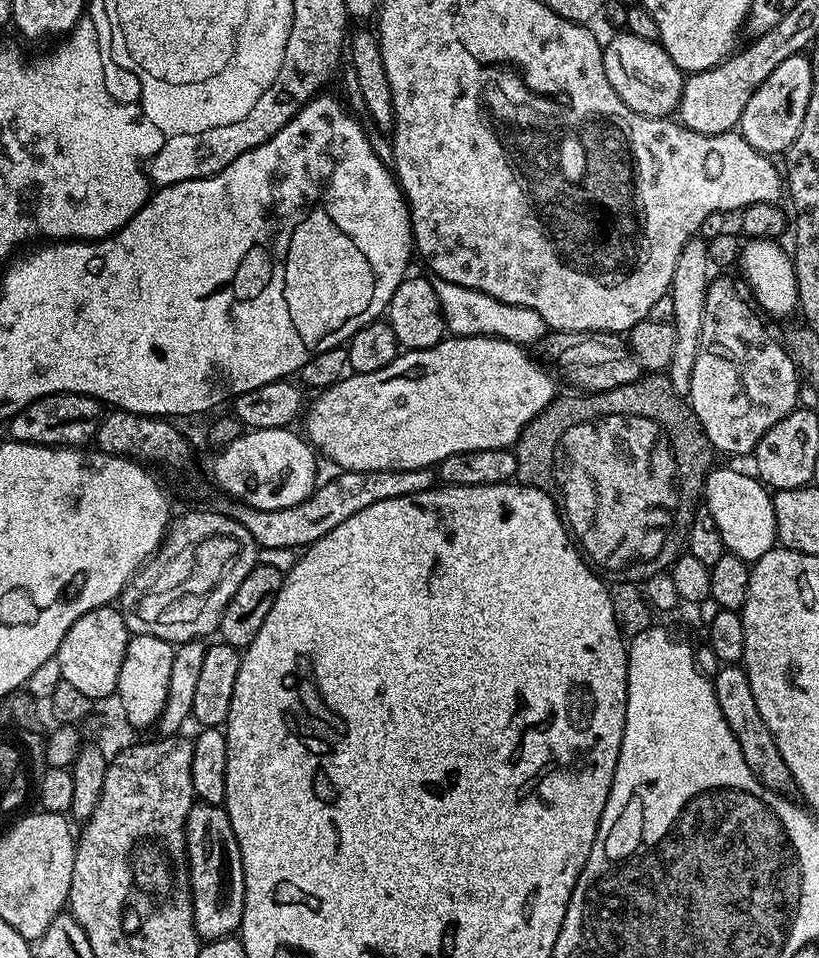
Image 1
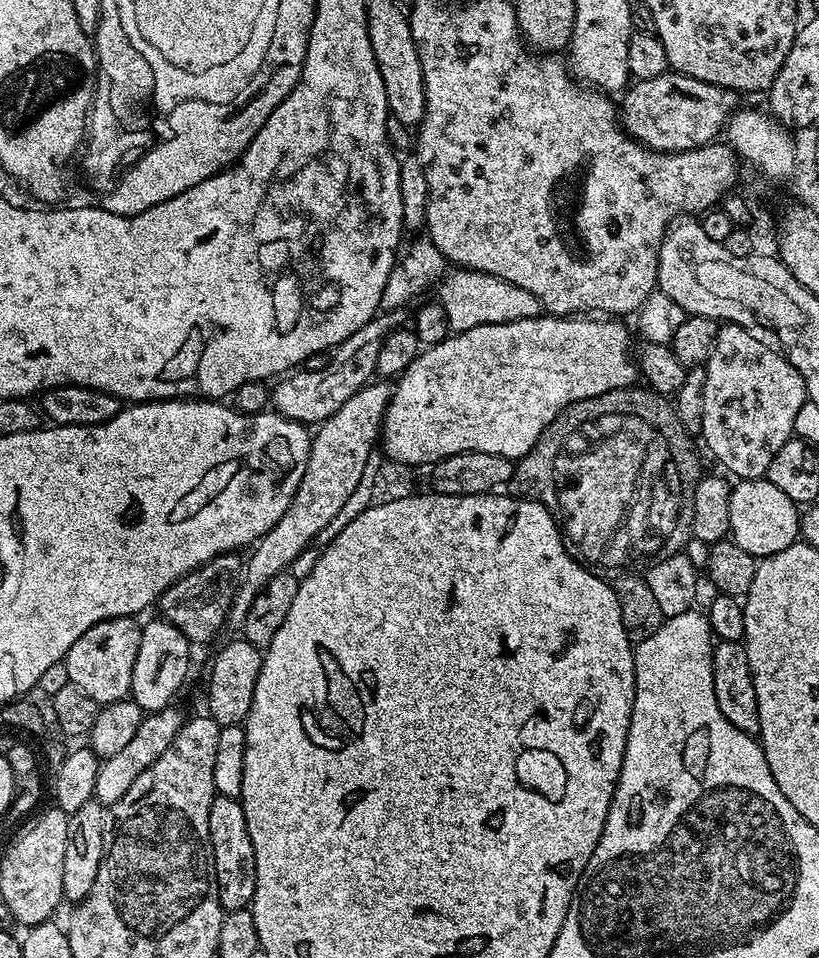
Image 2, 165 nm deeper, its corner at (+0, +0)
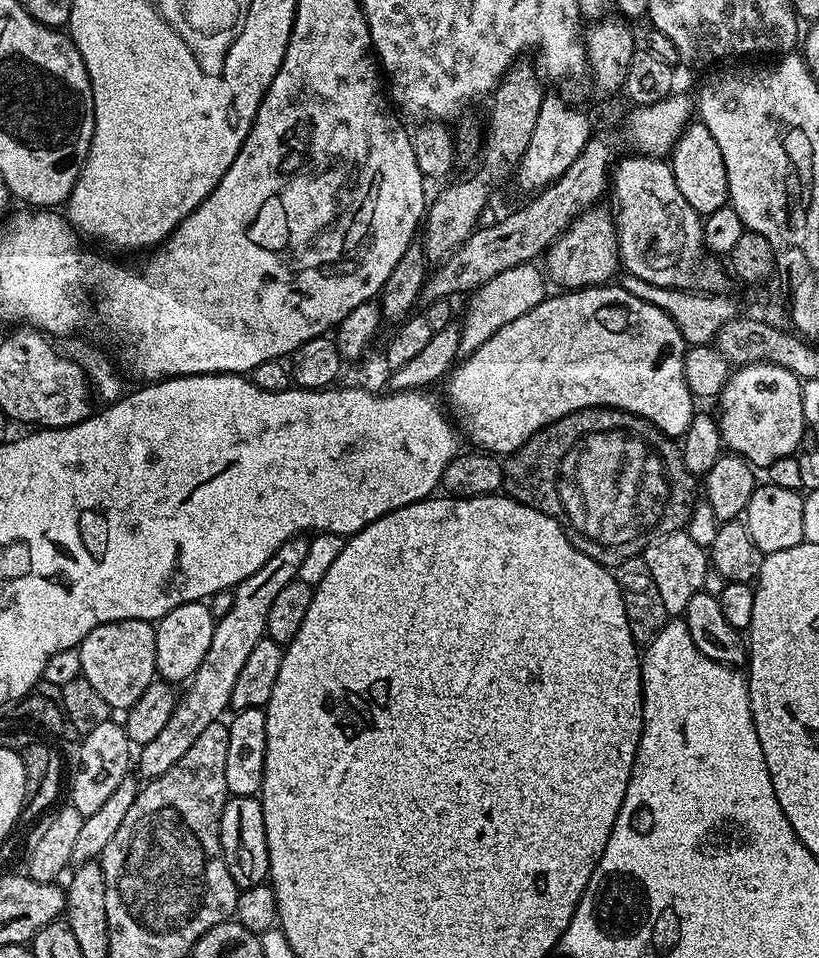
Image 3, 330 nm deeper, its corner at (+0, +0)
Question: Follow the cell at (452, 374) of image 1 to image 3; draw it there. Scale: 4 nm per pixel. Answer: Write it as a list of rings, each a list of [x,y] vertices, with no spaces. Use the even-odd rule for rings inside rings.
[[[612,282],[595,288],[564,290],[559,294],[561,296],[549,295],[538,306],[534,306],[534,310],[530,310],[530,314],[522,314],[522,318],[514,318],[514,322],[510,322],[510,326],[502,326],[502,330],[498,330],[498,334],[494,334],[494,338],[490,338],[490,342],[482,342],[482,346],[478,346],[478,350],[474,350],[474,354],[461,359],[453,367],[446,380],[448,400],[452,403],[451,411],[453,413],[456,411],[460,415],[459,423],[462,425],[463,435],[465,437],[468,435],[476,443],[473,445],[477,449],[489,454],[501,454],[500,452],[511,454],[517,452],[535,432],[548,427],[549,424],[566,414],[581,412],[584,408],[619,408],[622,412],[646,418],[667,436],[683,437],[694,415],[694,407],[692,408],[694,397],[686,382],[686,366],[684,365],[686,345],[678,326],[674,326],[670,314],[658,310],[658,306],[650,306],[650,302],[642,302],[642,298],[634,298],[634,294],[630,294]]]

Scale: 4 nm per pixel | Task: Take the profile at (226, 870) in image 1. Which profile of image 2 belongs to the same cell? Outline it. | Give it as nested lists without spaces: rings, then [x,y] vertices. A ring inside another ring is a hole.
[[[216,795],[210,806],[208,839],[212,845],[220,905],[224,907],[225,912],[249,907],[256,885],[254,846],[250,842],[250,830],[246,830],[246,814],[237,797]]]

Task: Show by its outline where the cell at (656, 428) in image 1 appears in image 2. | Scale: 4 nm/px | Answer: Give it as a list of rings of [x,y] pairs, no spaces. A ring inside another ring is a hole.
[[[633,386],[631,388],[615,388],[610,390],[606,394],[598,394],[594,398],[586,398],[585,400],[579,400],[574,402],[569,406],[569,408],[564,408],[558,414],[558,418],[554,418],[554,422],[550,422],[550,426],[546,426],[546,430],[538,438],[538,442],[534,448],[528,451],[527,454],[521,456],[519,460],[515,461],[514,464],[514,480],[518,485],[520,483],[519,491],[523,493],[525,497],[536,498],[538,497],[539,503],[543,504],[549,512],[553,513],[562,529],[563,535],[566,537],[567,543],[572,544],[576,547],[575,555],[579,557],[585,565],[591,566],[593,569],[599,570],[601,573],[612,572],[611,574],[640,574],[645,570],[650,569],[655,566],[655,564],[662,558],[670,558],[671,556],[683,553],[684,545],[687,543],[689,537],[692,536],[692,511],[694,510],[694,490],[696,489],[696,484],[700,481],[702,475],[702,469],[700,469],[700,456],[696,453],[696,448],[692,445],[692,440],[694,440],[693,433],[686,431],[682,426],[682,422],[678,417],[676,417],[676,409],[670,403],[669,397],[660,396],[657,392],[653,392],[644,386]]]

